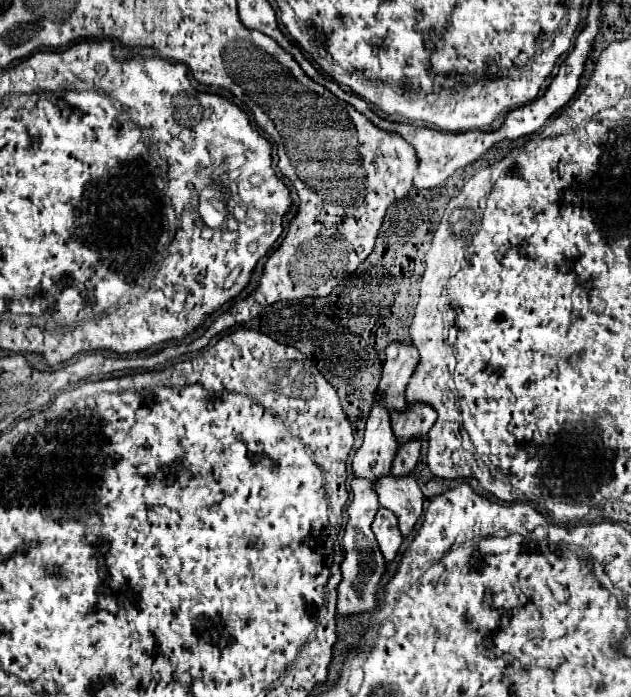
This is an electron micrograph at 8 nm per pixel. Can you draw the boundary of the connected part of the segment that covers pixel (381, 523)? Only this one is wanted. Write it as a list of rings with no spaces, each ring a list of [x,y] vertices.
[[[379,509],[377,515],[375,515],[375,521],[373,521],[373,533],[379,541],[379,549],[383,553],[383,559],[385,563],[391,563],[401,547],[401,533],[399,533],[399,527],[397,527],[397,519],[395,515],[389,511],[389,509]]]

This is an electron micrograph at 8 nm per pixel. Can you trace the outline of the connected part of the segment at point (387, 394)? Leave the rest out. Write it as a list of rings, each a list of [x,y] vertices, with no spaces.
[[[393,343],[387,347],[387,359],[383,365],[383,375],[377,387],[381,395],[381,405],[393,413],[405,409],[405,387],[419,361],[417,349],[411,349],[409,343]]]

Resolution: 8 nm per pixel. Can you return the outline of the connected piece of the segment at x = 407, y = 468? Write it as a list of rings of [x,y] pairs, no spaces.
[[[411,439],[407,443],[403,443],[397,449],[395,461],[393,461],[393,477],[403,477],[403,475],[411,475],[417,461],[419,461],[419,449],[421,449],[421,441],[419,439]]]

